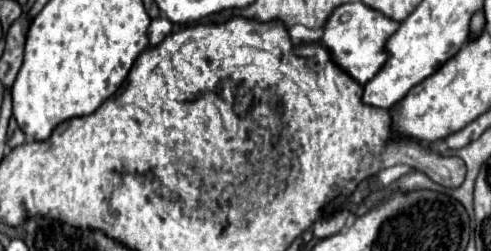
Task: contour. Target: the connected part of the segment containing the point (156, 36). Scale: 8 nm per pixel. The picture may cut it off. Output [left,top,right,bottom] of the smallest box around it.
[149,16,171,46]

